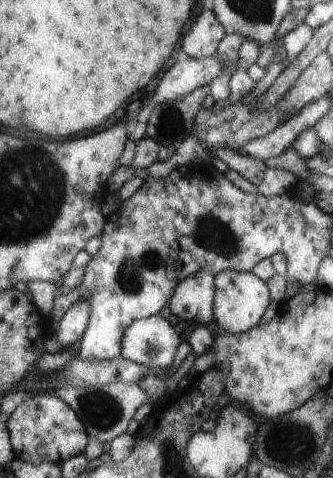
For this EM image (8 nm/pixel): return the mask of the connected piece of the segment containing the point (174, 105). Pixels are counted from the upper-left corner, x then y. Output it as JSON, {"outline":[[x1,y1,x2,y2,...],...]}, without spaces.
{"outline":[[207,86,196,88,174,101,152,107,144,136,161,148,176,149,191,134,194,116,209,94]]}

